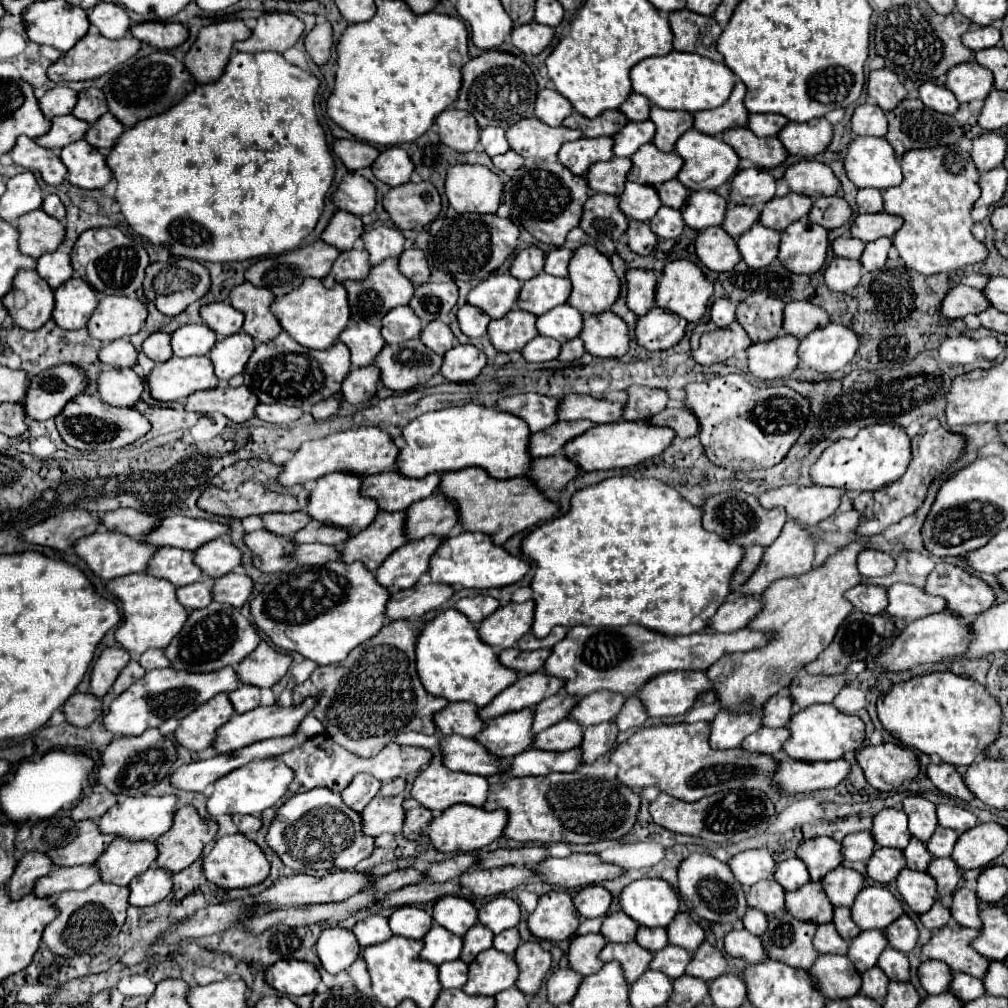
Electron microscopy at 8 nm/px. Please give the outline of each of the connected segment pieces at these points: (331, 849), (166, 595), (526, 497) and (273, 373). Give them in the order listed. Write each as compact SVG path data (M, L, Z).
M314 788L310 792L290 796L278 808L276 818L268 828L266 842L292 870L354 870L354 866L374 850L374 838L360 830L360 822L360 814L348 808L340 794L326 788Z
M130 574L106 582L106 590L122 604L124 622L116 630L116 642L130 654L140 656L148 648L166 648L188 620L188 610L176 600L176 586L154 576Z
M480 468L442 472L438 492L456 502L462 530L488 534L496 546L502 546L510 536L522 530L552 520L560 512L560 508L554 502L550 502L542 492L538 492L536 486L524 476L510 480L496 480L490 478Z
M282 332L272 342L256 346L244 368L244 386L250 388L264 404L312 406L340 392L342 380L350 372L350 366L350 350L344 342L336 342L328 350L310 350L294 342L290 334Z

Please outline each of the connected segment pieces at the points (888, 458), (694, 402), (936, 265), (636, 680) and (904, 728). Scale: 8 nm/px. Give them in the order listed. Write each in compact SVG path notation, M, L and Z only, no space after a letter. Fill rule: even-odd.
M874 424L862 428L854 438L842 438L822 452L816 464L810 468L810 478L820 486L834 486L842 490L866 492L878 490L894 480L898 480L912 458L910 438L902 426L892 424Z
M742 374L716 376L684 386L684 408L698 418L700 442L712 464L728 470L756 470L778 464L802 434L810 416L808 400L788 386L756 388Z
M958 146L908 150L902 156L902 172L902 184L884 192L884 210L904 218L904 226L892 242L906 266L924 276L932 276L982 262L988 250L970 232L974 226L970 212L980 198L980 172L970 152Z
M636 624L622 628L574 626L568 630L566 638L552 648L544 672L562 678L564 690L574 698L582 698L600 690L630 696L656 674L670 670L706 670L726 654L748 652L764 646L766 642L768 642L766 634L748 628L736 630L732 634L698 632L690 636L662 636Z
M932 672L924 676L914 676L904 684L894 684L884 696L876 702L880 724L886 732L890 732L894 738L900 740L900 744L908 748L916 748L928 756L938 754L946 764L952 766L970 766L978 758L982 758L984 748L988 748L998 732L1000 732L1000 720L1002 720L1002 708L998 700L986 692L982 684L970 678L956 676L954 672Z

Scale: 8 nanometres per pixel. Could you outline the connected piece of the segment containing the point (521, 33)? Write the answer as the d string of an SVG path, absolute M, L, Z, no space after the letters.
M528 22L522 26L516 26L512 30L512 44L530 56L540 54L546 46L550 46L552 38L554 38L554 28L538 24L538 22Z

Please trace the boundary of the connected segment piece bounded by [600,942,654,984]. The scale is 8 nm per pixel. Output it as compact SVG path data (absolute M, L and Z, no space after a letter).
M628 942L628 944L606 944L604 950L600 952L600 960L602 962L610 962L610 960L618 960L622 964L622 972L624 978L628 980L628 984L634 984L646 970L648 964L652 962L654 954L642 946L638 946L636 942Z

